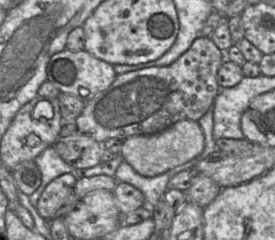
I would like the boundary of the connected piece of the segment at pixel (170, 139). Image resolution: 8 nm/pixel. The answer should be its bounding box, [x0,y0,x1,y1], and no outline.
[121,120,205,177]

